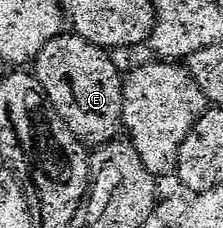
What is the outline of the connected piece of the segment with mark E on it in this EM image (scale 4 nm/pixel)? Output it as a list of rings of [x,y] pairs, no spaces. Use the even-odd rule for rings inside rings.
[[[73,32],[52,36],[35,56],[32,73],[50,107],[64,120],[68,132],[90,148],[97,148],[119,133],[122,126],[123,74],[112,64],[103,47]]]

